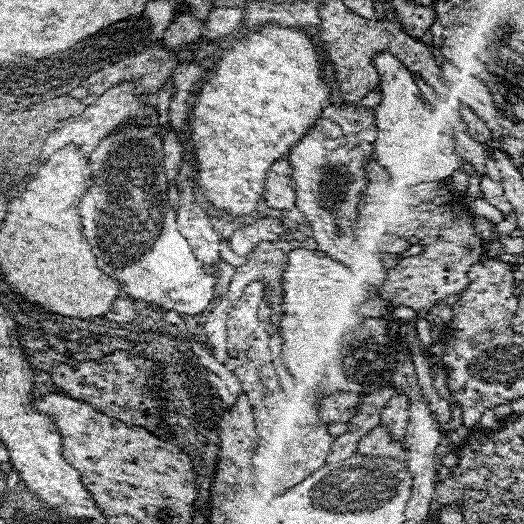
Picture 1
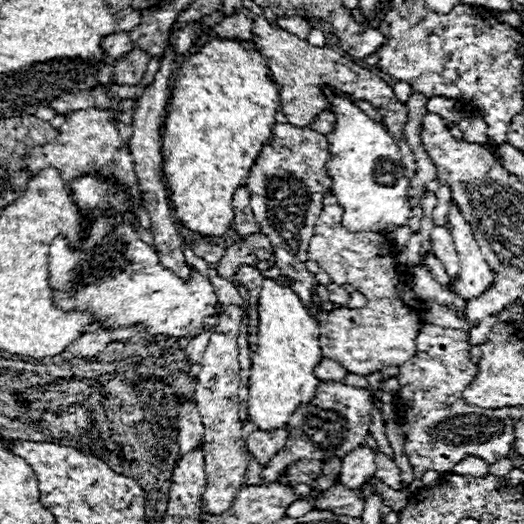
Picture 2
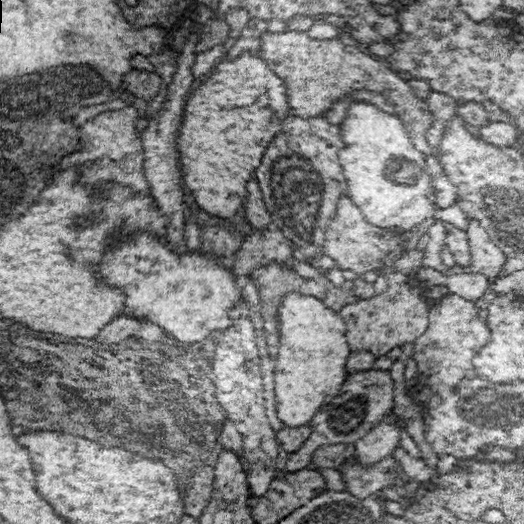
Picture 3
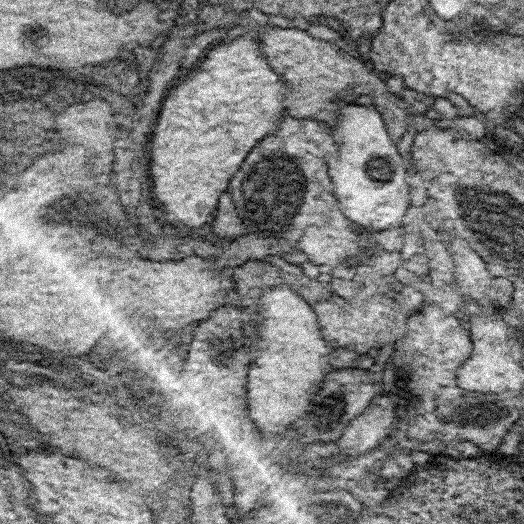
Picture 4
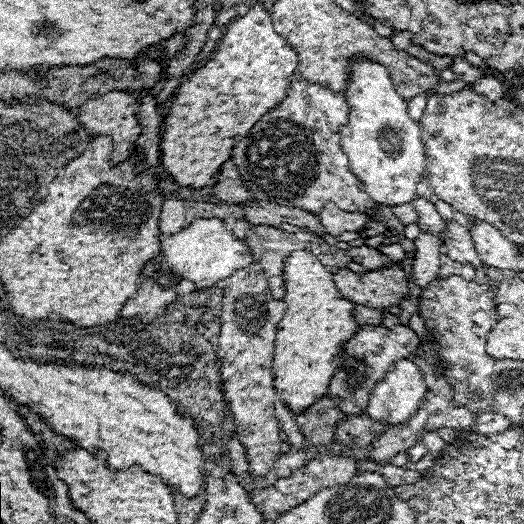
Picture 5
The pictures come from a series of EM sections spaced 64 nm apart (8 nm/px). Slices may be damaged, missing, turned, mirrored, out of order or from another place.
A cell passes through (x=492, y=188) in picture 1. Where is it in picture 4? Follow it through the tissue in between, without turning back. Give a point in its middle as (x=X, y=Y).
(x=441, y=260)

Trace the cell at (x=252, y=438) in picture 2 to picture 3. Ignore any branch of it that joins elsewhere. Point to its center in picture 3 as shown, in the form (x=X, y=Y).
(x=291, y=439)

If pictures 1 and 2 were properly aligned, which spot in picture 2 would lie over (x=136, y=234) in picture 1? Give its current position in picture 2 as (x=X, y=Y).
(x=104, y=271)

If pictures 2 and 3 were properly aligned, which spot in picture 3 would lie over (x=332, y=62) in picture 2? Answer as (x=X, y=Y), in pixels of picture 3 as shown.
(x=339, y=52)

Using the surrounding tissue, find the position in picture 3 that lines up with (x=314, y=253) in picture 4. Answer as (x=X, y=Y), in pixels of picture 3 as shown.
(x=337, y=259)

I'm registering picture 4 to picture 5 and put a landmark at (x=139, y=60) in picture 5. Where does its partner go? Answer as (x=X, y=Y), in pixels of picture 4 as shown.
(x=120, y=68)

